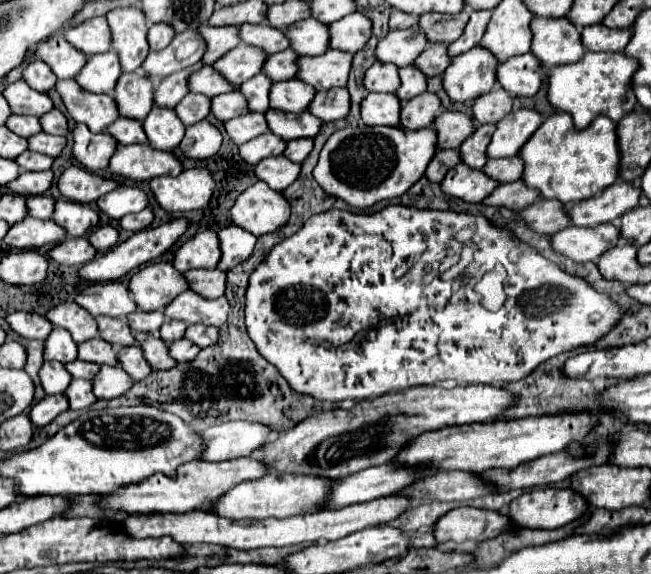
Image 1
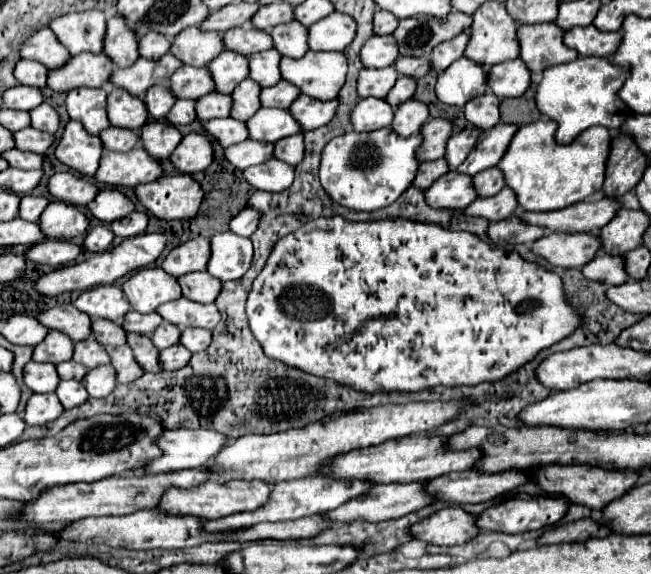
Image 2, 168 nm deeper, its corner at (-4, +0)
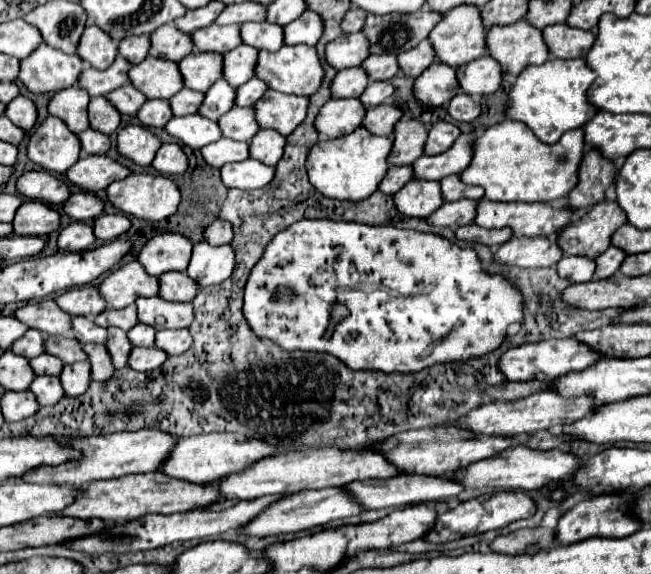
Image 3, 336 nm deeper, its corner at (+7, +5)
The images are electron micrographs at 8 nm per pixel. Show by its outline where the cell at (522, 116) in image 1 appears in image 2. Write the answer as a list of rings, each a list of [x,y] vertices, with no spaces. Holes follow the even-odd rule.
[[[496,124],[494,128],[484,130],[480,134],[480,140],[472,148],[472,152],[468,154],[468,158],[454,170],[474,176],[482,170],[496,166],[500,162],[500,158],[504,156],[514,132],[516,132],[514,124]]]

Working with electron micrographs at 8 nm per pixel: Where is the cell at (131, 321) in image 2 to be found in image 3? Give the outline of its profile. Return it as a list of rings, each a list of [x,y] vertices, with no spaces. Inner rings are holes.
[[[129,305],[125,309],[105,309],[101,315],[97,315],[95,321],[103,327],[115,325],[115,327],[121,327],[123,331],[129,331],[137,325],[137,307]]]

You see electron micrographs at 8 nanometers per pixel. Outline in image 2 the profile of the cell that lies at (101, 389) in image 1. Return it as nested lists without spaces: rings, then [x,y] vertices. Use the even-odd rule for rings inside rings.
[[[98,366],[82,378],[82,384],[92,398],[106,398],[116,386],[116,372],[112,366]]]

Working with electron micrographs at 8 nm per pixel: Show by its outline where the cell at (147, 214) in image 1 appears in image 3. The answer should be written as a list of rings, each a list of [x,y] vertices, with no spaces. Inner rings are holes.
[[[115,213],[115,215],[101,215],[95,219],[95,235],[101,241],[111,241],[123,235],[131,227],[131,221],[125,213]]]

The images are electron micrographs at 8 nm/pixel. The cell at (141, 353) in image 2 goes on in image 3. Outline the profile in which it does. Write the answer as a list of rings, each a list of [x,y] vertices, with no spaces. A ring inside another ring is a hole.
[[[109,327],[109,337],[107,337],[107,349],[109,355],[113,359],[115,369],[123,369],[129,363],[129,351],[133,349],[133,345],[127,339],[127,333],[123,329],[117,327]]]

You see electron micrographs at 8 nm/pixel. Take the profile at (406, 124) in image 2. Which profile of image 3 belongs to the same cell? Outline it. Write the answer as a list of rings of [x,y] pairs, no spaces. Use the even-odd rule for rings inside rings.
[[[383,103],[379,107],[373,107],[365,115],[363,127],[369,129],[375,135],[393,135],[395,123],[403,117],[403,109],[395,103]]]

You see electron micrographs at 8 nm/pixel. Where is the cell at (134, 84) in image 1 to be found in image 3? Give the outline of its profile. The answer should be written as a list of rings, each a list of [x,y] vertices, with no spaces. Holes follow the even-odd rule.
[[[91,97],[89,121],[91,121],[93,129],[111,135],[113,131],[117,131],[119,123],[121,123],[121,113],[105,97]]]

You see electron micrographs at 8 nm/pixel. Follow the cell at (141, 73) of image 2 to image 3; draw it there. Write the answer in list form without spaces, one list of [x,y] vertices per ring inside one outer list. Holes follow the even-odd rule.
[[[117,57],[115,63],[105,69],[105,71],[99,71],[99,69],[93,69],[93,67],[85,67],[85,71],[81,73],[79,77],[79,87],[87,89],[91,97],[95,95],[107,95],[115,89],[119,89],[121,85],[129,83],[129,69],[133,65],[129,61],[125,61],[125,57]]]

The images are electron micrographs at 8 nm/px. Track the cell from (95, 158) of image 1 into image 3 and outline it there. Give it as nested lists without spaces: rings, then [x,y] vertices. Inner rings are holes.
[[[49,115],[31,135],[27,155],[33,163],[53,173],[67,173],[81,153],[81,141],[59,117]]]

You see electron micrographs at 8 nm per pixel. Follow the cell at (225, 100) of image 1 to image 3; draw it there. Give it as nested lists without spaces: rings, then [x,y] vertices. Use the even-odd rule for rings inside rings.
[[[181,89],[177,95],[169,99],[169,103],[173,115],[193,115],[199,111],[203,99],[205,99],[203,93],[197,93],[193,89]]]

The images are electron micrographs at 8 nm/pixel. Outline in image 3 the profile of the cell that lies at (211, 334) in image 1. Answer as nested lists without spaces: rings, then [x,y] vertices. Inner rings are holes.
[[[165,329],[155,337],[155,347],[163,349],[169,355],[181,355],[191,347],[193,339],[189,329]]]

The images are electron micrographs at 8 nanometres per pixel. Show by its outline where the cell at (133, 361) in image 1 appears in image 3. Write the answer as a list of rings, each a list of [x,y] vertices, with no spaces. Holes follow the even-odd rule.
[[[83,345],[85,353],[91,359],[91,379],[93,381],[107,381],[113,377],[113,363],[105,345]]]

